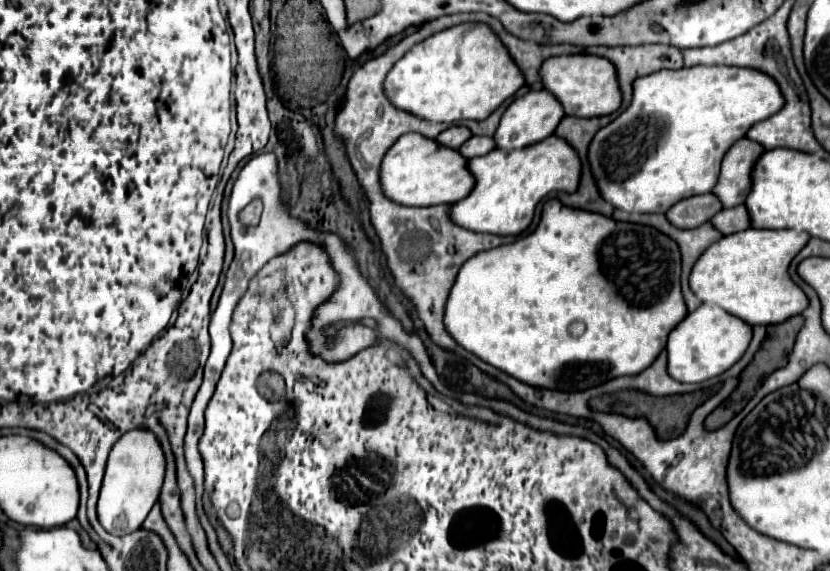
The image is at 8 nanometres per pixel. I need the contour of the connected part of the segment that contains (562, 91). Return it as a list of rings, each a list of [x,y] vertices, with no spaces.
[[[573,54],[573,56],[553,56],[543,62],[539,68],[543,88],[549,90],[563,106],[567,116],[603,116],[613,114],[621,106],[621,92],[615,76],[615,68],[607,58]]]

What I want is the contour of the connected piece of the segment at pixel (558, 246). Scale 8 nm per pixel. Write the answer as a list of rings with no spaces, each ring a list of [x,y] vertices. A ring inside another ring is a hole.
[[[549,200],[543,206],[541,222],[535,228],[535,232],[531,232],[529,236],[519,238],[511,244],[503,244],[499,248],[485,250],[485,252],[477,254],[475,258],[471,258],[463,264],[463,268],[459,270],[457,280],[455,280],[451,292],[449,292],[449,298],[447,298],[443,324],[447,328],[447,334],[451,334],[451,338],[461,348],[465,348],[467,352],[475,354],[479,360],[491,364],[493,368],[513,376],[515,380],[519,380],[527,386],[547,388],[547,390],[559,388],[561,392],[573,392],[573,390],[581,392],[581,390],[589,390],[589,388],[603,384],[607,378],[613,380],[613,378],[627,376],[627,374],[631,374],[631,376],[639,374],[639,372],[643,372],[643,368],[647,368],[657,358],[657,354],[665,348],[669,332],[687,316],[687,308],[685,308],[685,302],[683,302],[683,296],[681,296],[679,276],[681,276],[679,248],[669,236],[663,236],[659,230],[647,228],[647,226],[641,226],[641,224],[615,222],[613,218],[605,218],[605,216],[591,214],[591,212],[585,212],[585,210],[573,210],[573,208],[563,206],[559,200]]]

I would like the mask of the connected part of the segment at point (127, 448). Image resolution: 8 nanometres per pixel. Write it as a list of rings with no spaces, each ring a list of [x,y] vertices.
[[[131,430],[113,446],[105,478],[97,504],[97,518],[101,526],[113,536],[125,536],[141,528],[149,510],[159,498],[159,490],[165,476],[165,456],[155,440],[155,436],[147,430]]]

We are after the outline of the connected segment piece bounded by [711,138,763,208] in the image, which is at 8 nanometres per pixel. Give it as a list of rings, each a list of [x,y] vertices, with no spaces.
[[[737,140],[725,154],[721,162],[721,174],[711,190],[717,194],[721,204],[725,208],[733,208],[745,202],[749,188],[751,188],[751,168],[755,160],[761,156],[763,148],[761,144],[755,144],[751,140]]]

